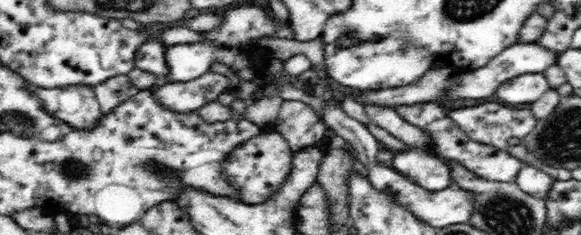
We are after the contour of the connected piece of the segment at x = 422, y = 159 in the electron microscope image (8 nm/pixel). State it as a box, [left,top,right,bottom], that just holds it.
[388,148,452,192]

